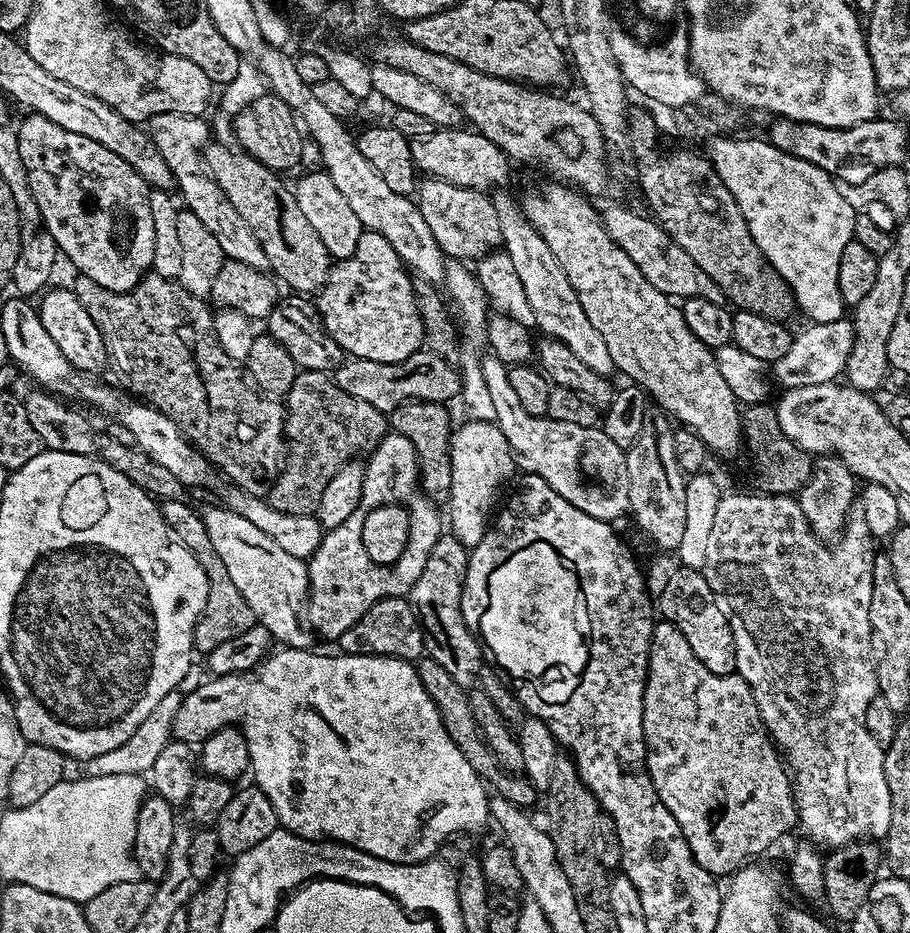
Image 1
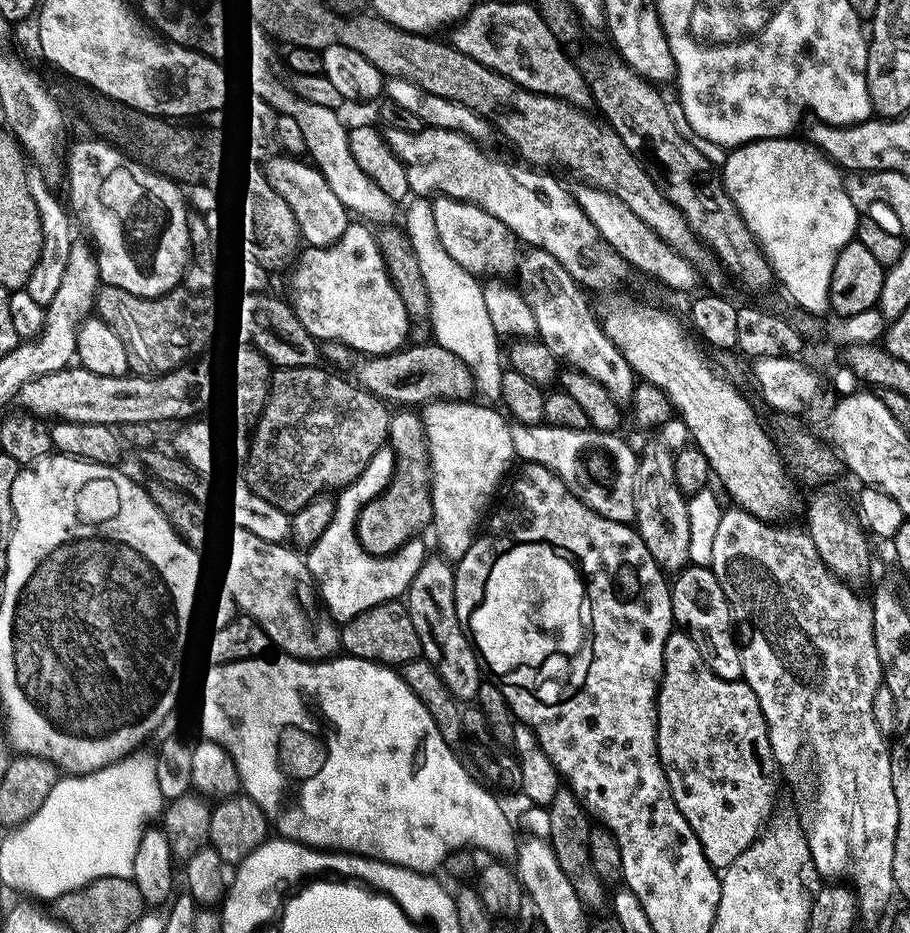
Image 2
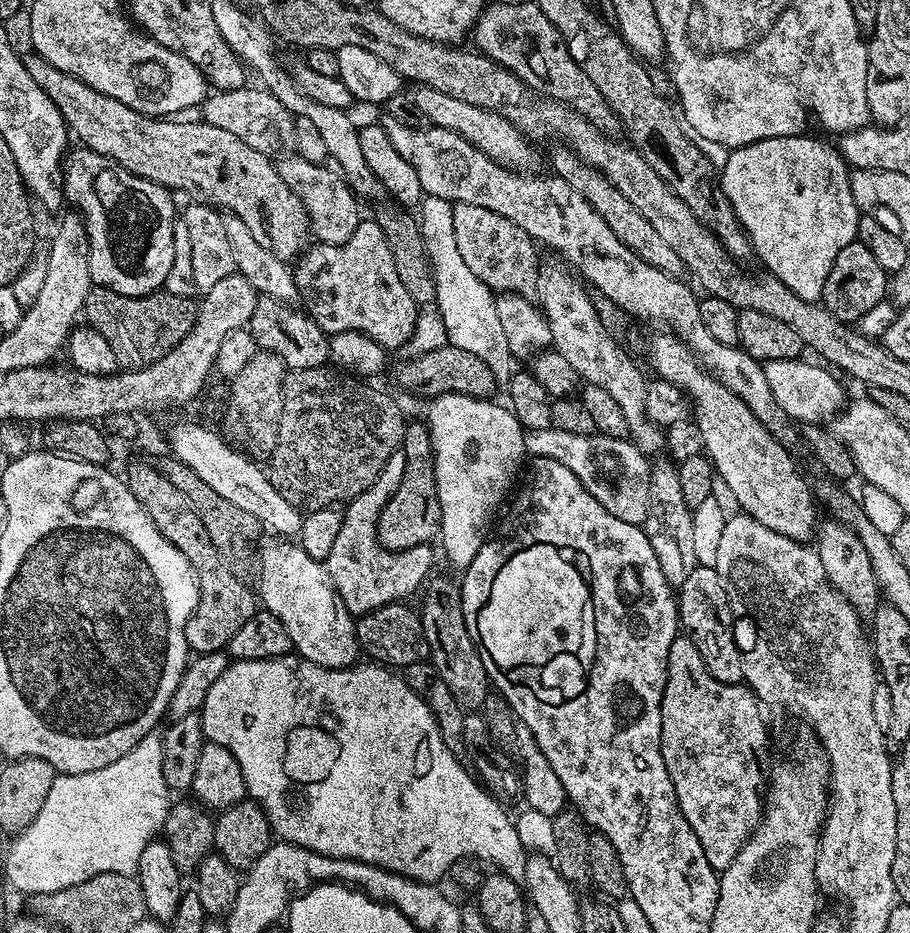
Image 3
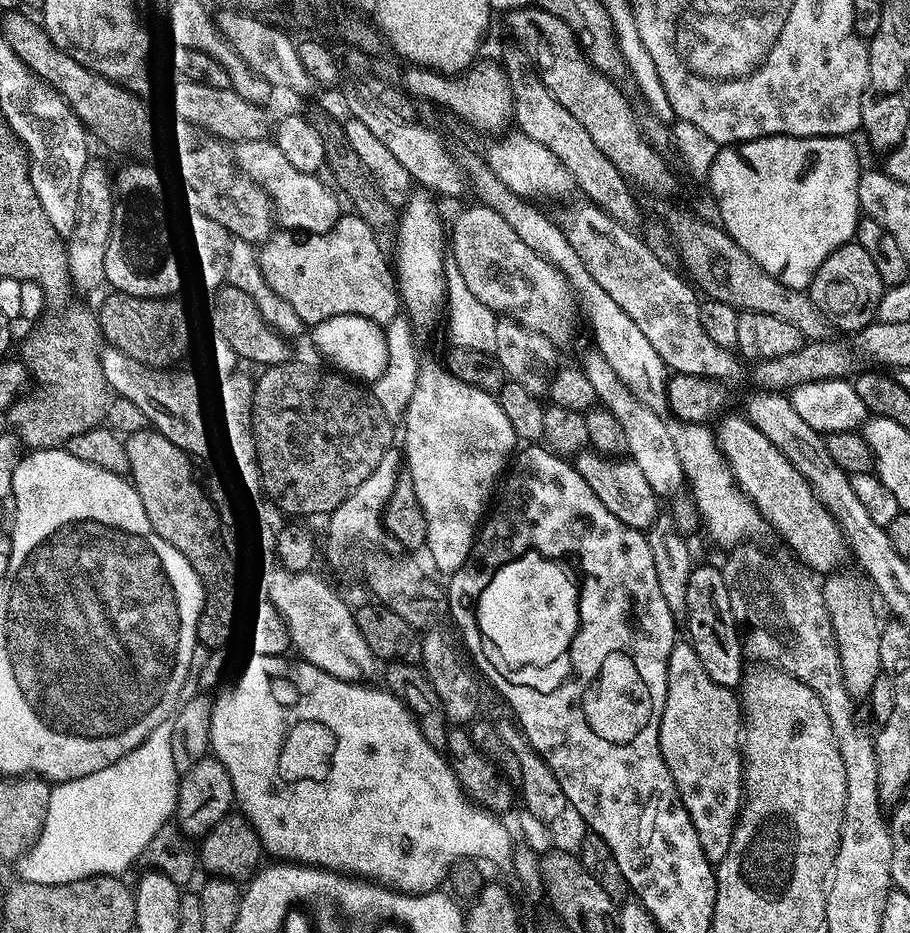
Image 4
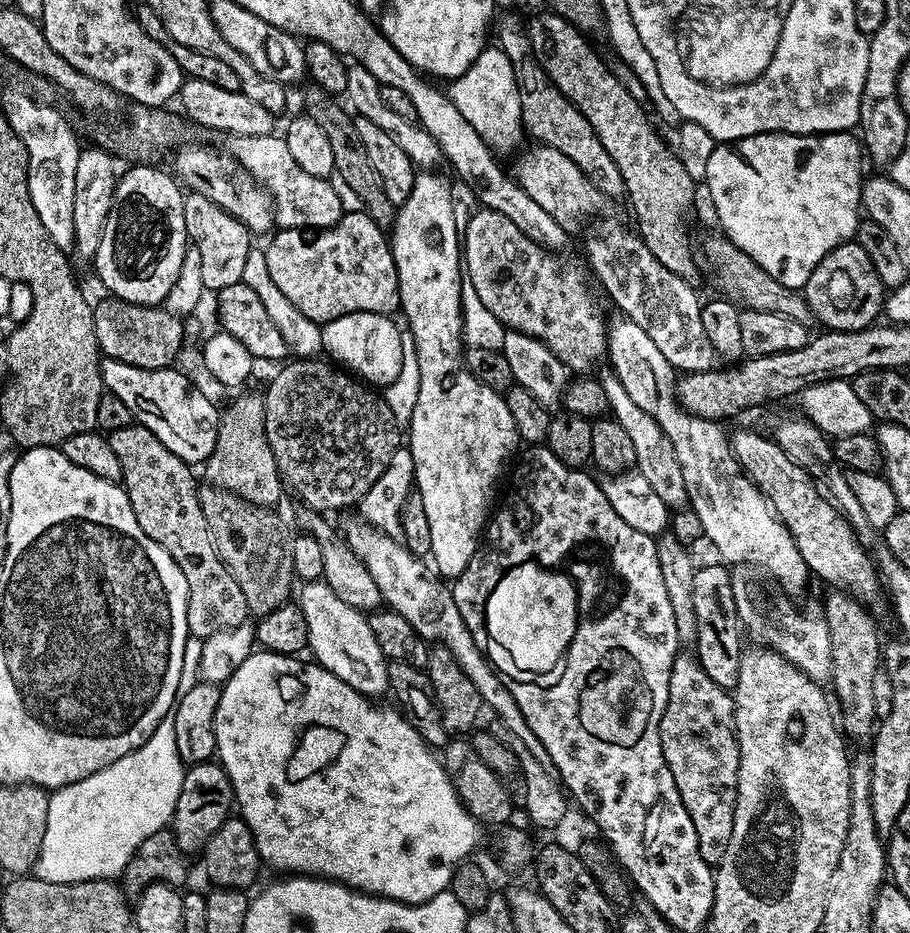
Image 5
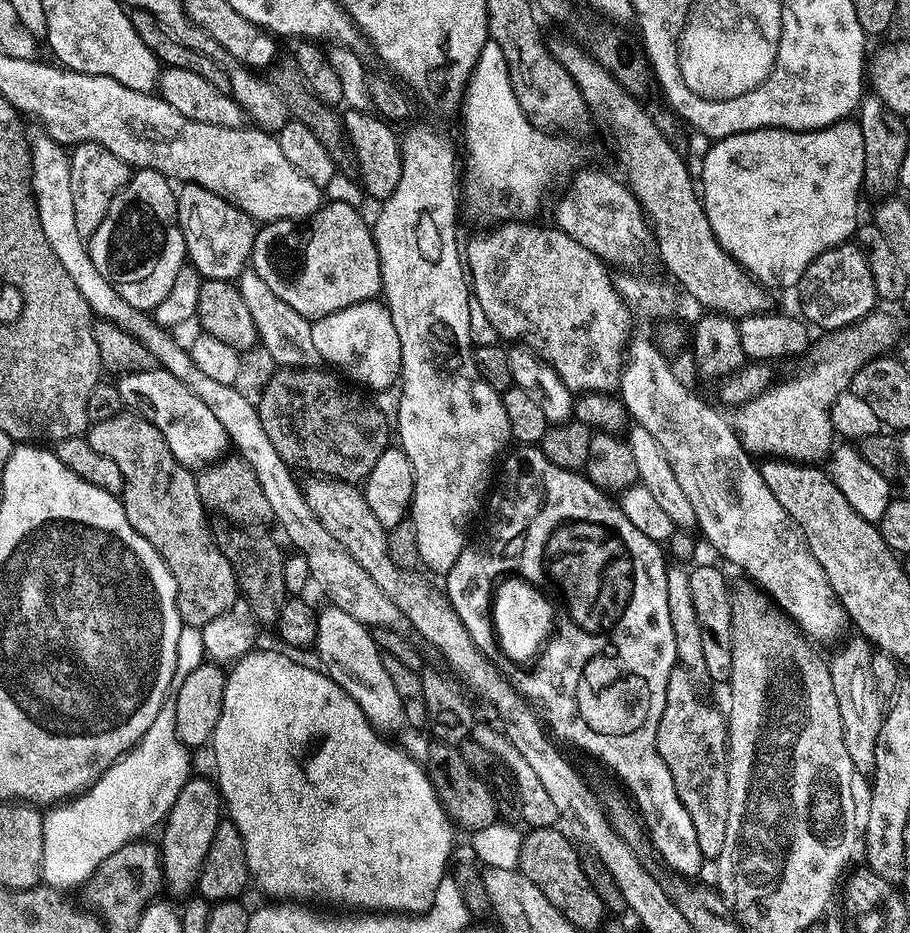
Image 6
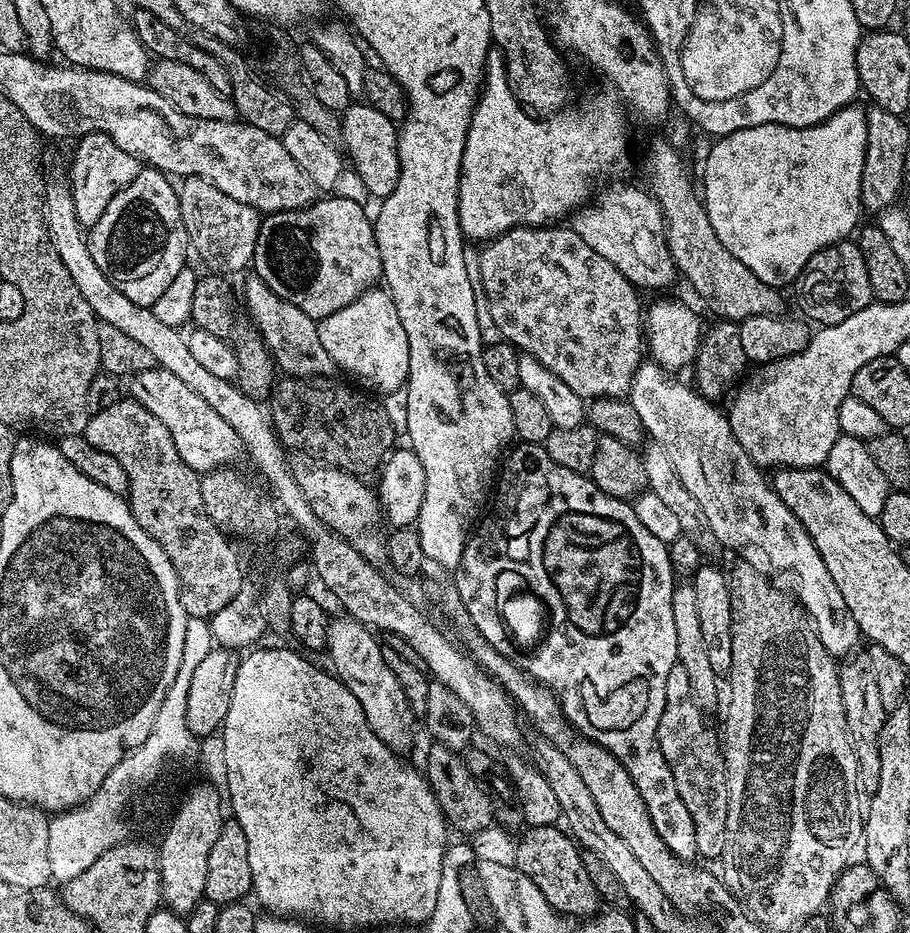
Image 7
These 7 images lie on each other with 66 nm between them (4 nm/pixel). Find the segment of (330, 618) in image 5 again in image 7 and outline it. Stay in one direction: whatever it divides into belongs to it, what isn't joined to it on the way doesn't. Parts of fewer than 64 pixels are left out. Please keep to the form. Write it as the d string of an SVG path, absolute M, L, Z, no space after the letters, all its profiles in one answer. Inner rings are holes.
M341 617L331 619L327 628L326 654L330 656L331 669L336 678L354 694L354 698L358 698L370 730L374 731L391 752L404 754L412 744L412 726L416 723L416 717L406 702L402 686L382 657L379 639L377 642L372 636L374 634L352 617Z

